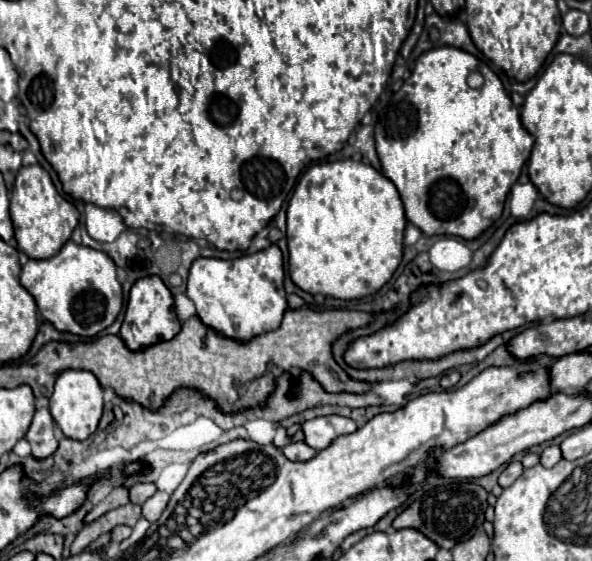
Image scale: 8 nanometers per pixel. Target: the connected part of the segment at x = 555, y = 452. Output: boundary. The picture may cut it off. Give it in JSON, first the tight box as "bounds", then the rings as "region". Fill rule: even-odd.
{"bounds":[540,445,562,467],"region":[[[550,445],[550,447],[546,447],[546,449],[542,451],[542,459],[540,459],[540,463],[542,463],[544,467],[554,467],[560,459],[562,459],[560,445]]]}

